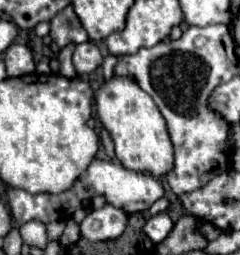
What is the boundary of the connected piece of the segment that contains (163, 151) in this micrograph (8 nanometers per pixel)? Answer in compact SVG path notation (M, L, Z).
M112 76L110 80L102 82L94 94L94 102L100 122L112 134L116 156L126 168L150 172L156 178L160 178L172 168L174 148L166 120L162 118L154 100L138 86L134 76Z

